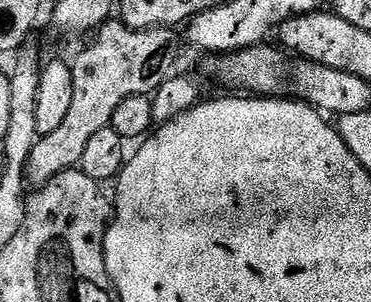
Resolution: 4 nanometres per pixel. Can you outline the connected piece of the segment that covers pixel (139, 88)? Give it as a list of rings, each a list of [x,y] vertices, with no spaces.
[[[108,21],[98,28],[96,39],[71,63],[73,102],[65,122],[54,133],[35,140],[26,178],[35,185],[42,185],[57,177],[57,173],[78,168],[81,153],[85,153],[93,133],[111,125],[113,113],[125,97],[151,95],[166,79],[172,78],[175,58],[179,55],[179,39],[175,34],[166,27],[138,31],[121,21]]]

